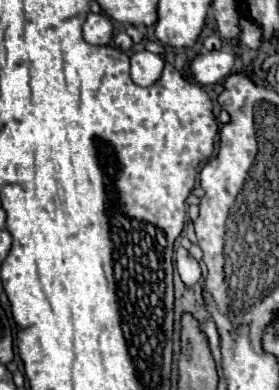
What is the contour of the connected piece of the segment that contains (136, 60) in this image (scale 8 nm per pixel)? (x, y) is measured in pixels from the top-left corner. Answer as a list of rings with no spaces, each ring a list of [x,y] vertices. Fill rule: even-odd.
[[[147,50],[135,52],[131,54],[131,80],[143,88],[153,86],[161,78],[163,66],[165,62],[159,54],[153,54]]]

